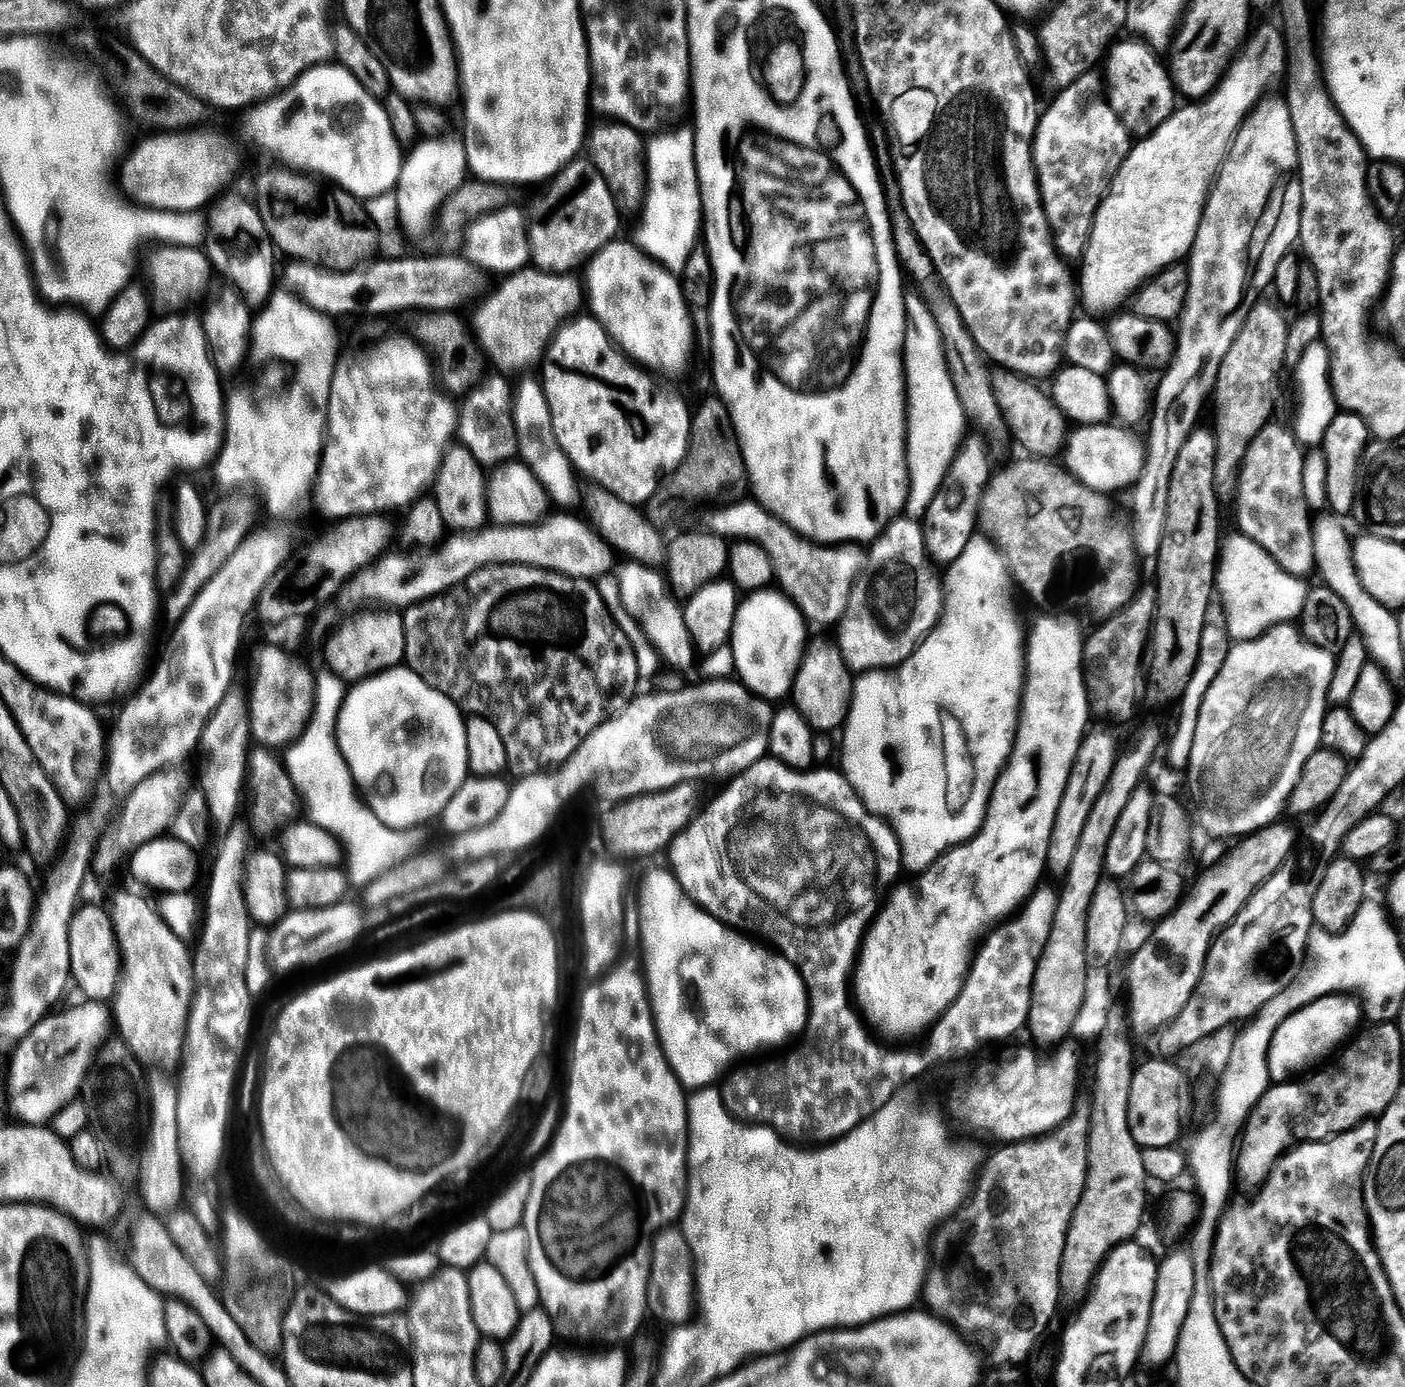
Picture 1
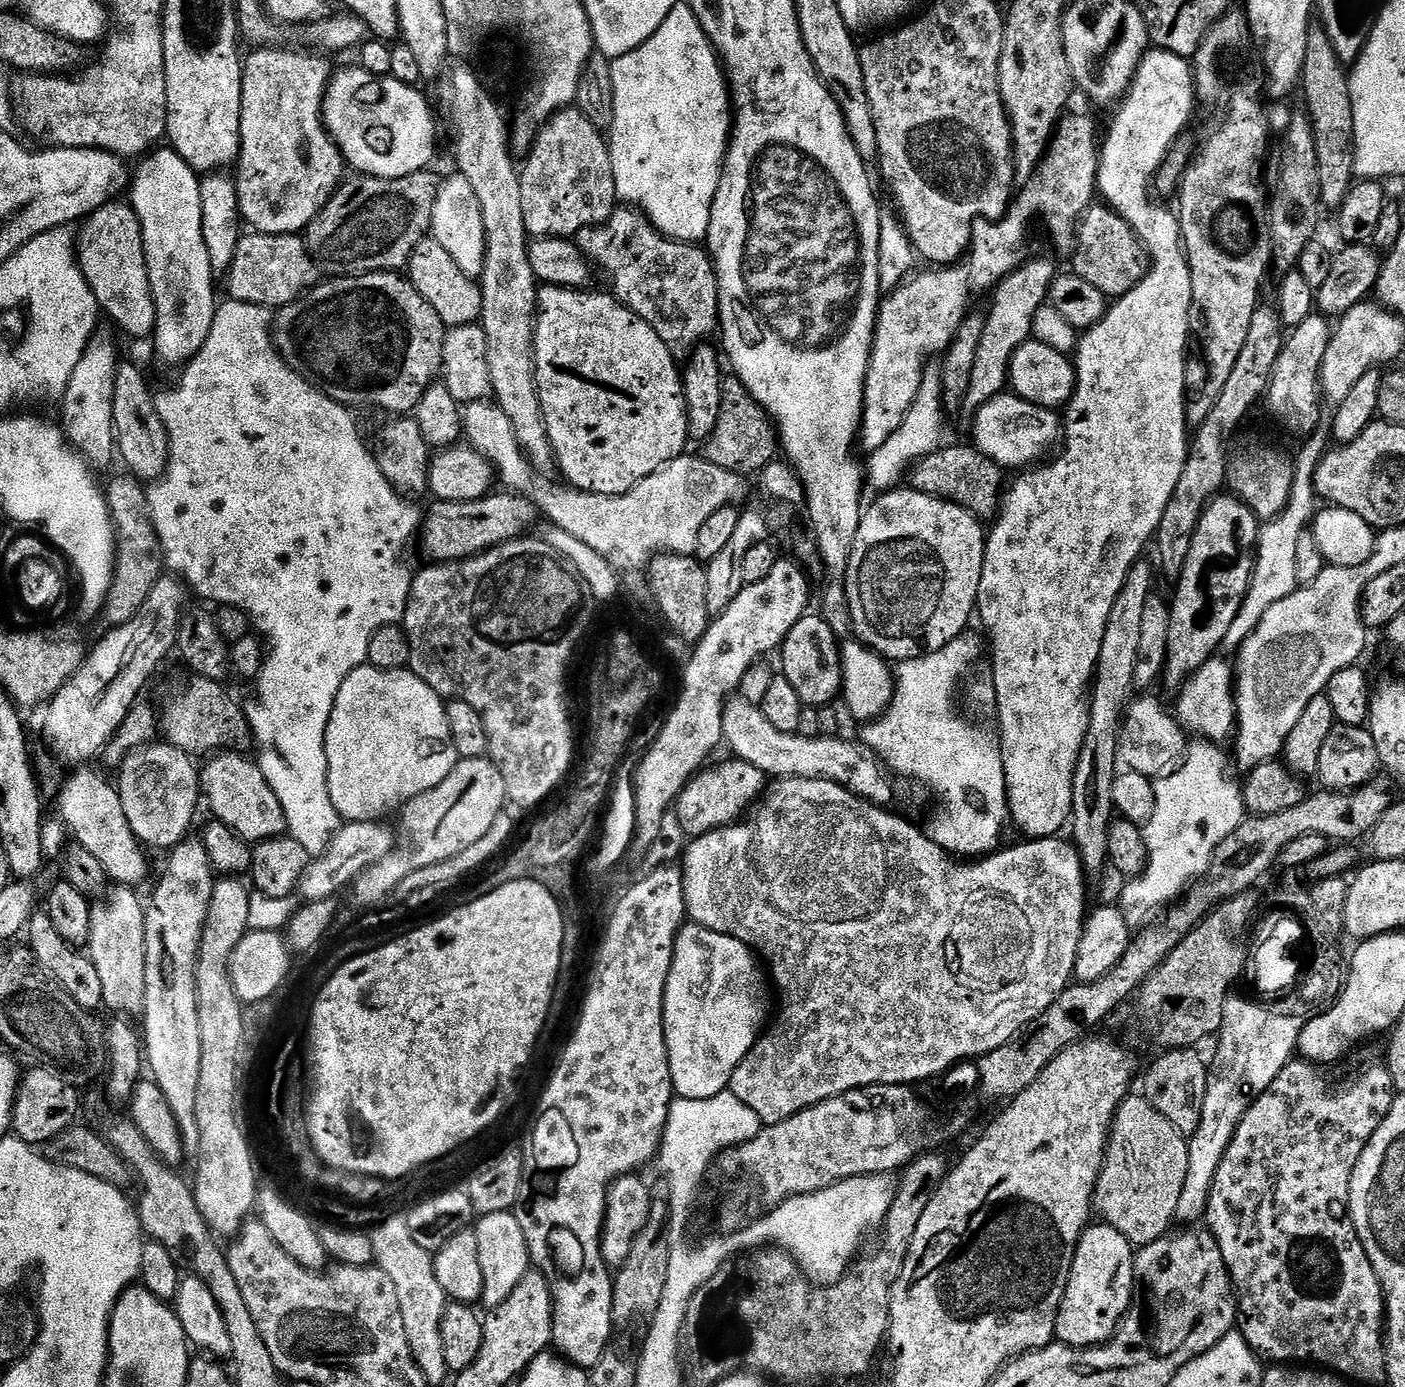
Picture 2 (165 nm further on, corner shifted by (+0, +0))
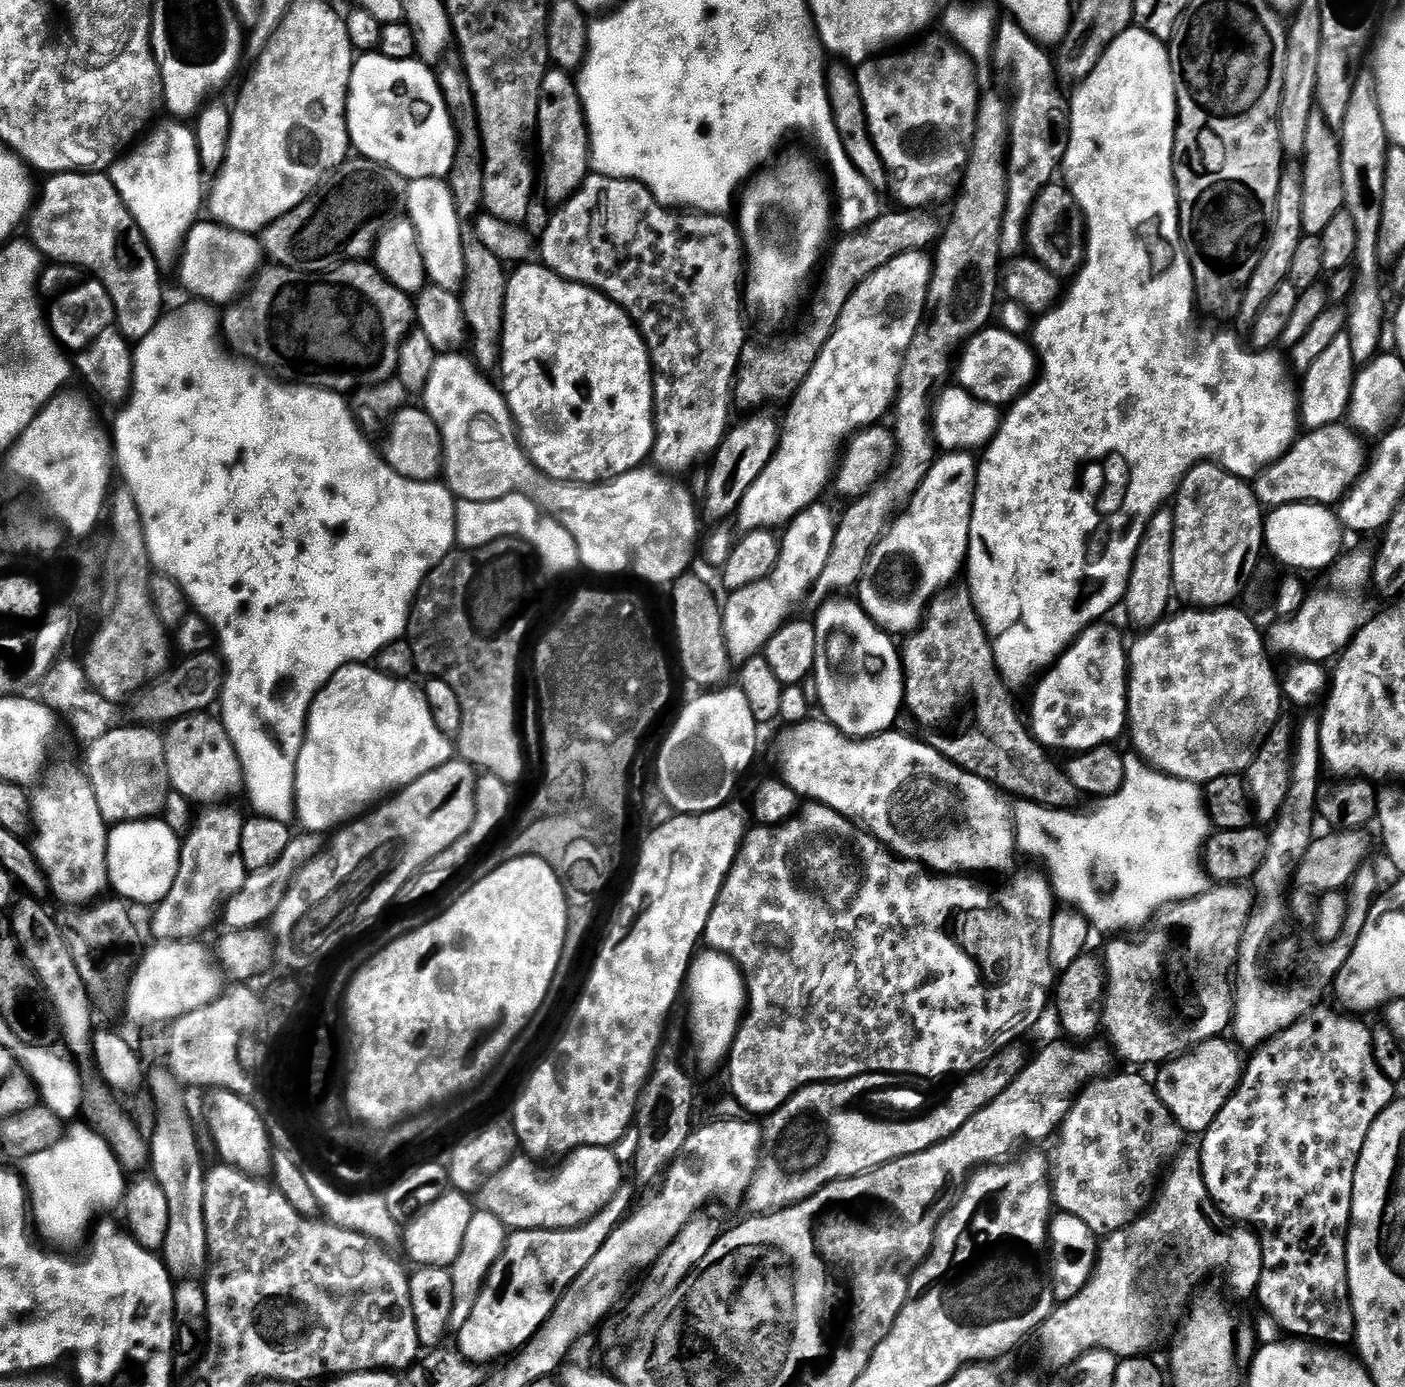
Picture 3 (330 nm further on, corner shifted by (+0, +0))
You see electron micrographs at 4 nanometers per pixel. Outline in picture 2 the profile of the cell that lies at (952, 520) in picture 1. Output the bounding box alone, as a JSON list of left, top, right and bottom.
[963,259,1058,414]

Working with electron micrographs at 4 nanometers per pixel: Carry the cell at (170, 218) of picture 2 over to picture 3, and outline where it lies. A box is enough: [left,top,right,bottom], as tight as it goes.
[110,115,206,258]

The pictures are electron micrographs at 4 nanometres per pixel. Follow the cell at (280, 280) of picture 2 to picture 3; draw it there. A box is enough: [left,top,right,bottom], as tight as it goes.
[180,218,266,302]

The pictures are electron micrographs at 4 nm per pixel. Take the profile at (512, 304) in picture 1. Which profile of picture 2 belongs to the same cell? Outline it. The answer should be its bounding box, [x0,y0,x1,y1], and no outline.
[406,238,482,328]

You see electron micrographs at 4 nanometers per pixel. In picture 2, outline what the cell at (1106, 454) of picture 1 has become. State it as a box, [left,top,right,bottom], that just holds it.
[974,394,1062,470]

